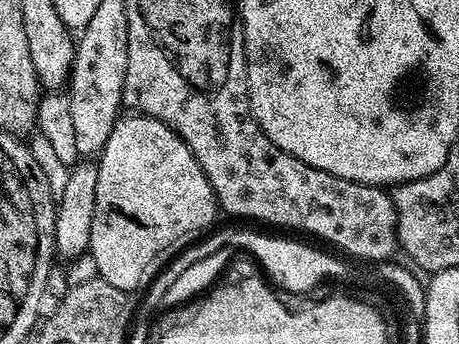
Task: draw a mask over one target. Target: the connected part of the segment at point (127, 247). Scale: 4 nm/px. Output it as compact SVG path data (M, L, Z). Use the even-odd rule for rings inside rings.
M122 115L111 130L105 149L99 153L99 167L101 177L95 190L95 218L91 222L91 242L87 252L95 258L100 279L132 293L133 288L140 286L145 271L154 267L157 257L165 253L171 242L181 240L183 234L201 234L209 228L208 224L219 216L217 196L211 182L207 182L207 174L203 174L199 162L177 133L150 116Z

